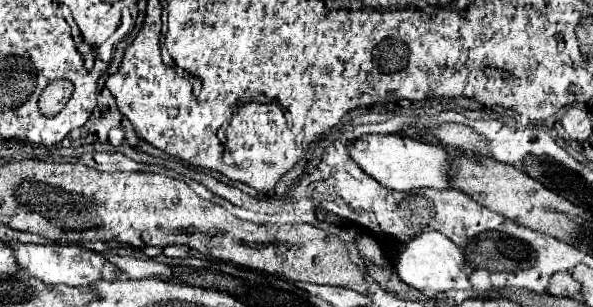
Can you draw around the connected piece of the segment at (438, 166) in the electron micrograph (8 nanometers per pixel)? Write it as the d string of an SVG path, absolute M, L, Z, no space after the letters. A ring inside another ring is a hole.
M363 135L349 145L349 155L367 175L375 177L383 187L393 191L451 187L451 157L439 145L421 143L401 135Z

